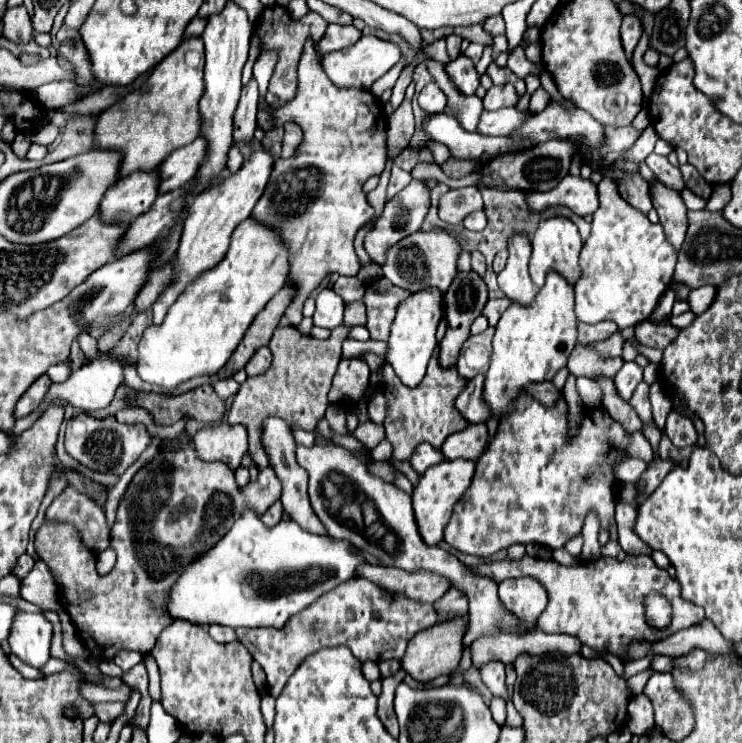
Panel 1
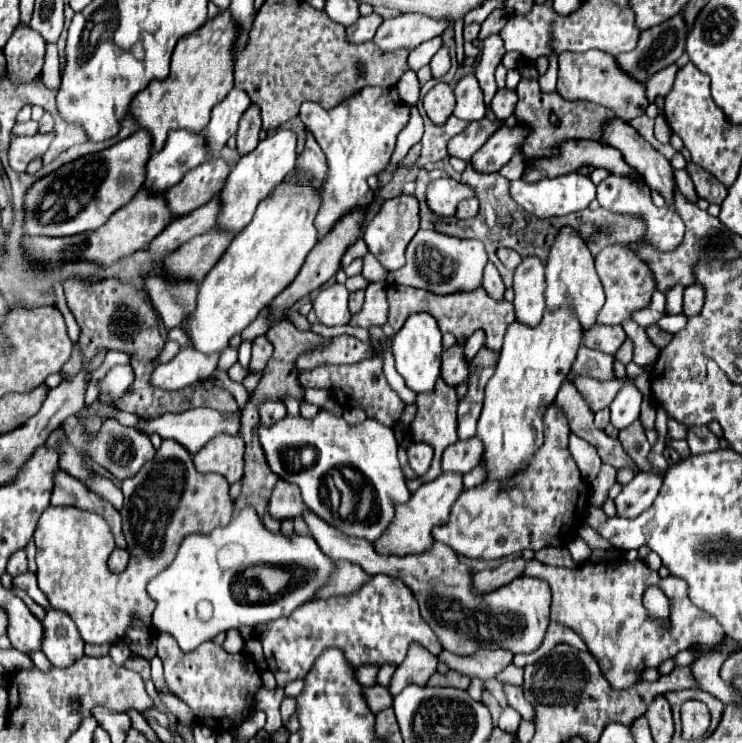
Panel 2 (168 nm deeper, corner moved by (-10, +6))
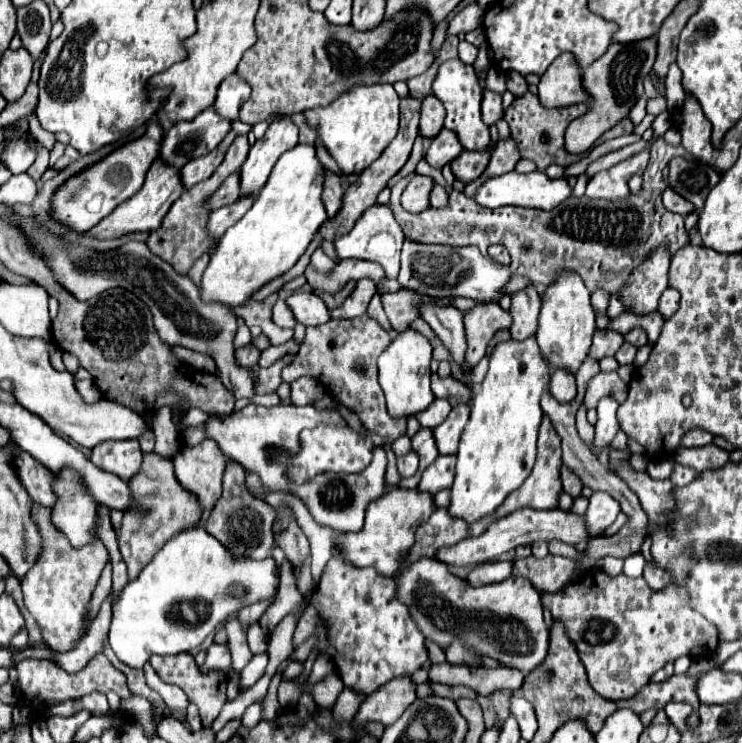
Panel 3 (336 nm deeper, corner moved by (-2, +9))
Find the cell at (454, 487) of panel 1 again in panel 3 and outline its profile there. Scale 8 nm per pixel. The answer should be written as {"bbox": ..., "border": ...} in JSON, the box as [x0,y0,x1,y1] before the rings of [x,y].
{"bbox":[336,487,434,577],"border":[[[394,487],[384,497],[374,499],[366,509],[366,521],[356,535],[338,535],[336,547],[354,567],[376,567],[380,575],[394,577],[414,545],[414,533],[434,513],[434,495],[420,489]]]}

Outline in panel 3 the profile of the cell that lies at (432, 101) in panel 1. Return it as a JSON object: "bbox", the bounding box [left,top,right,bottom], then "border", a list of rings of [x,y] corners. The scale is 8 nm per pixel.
{"bbox":[420,95,446,137],"border":[[[426,95],[420,109],[420,133],[424,137],[436,137],[444,125],[446,109],[436,95]]]}

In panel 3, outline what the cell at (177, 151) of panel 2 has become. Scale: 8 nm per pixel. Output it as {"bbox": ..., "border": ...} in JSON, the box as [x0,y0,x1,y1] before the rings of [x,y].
{"bbox":[158,107,230,169],"border":[[[208,107],[196,119],[176,123],[162,137],[158,159],[164,163],[174,163],[174,167],[180,169],[188,161],[214,151],[228,131],[230,121],[218,119],[214,109]]]}

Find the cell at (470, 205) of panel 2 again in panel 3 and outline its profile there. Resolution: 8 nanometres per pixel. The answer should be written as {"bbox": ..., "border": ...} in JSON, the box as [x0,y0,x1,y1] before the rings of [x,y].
{"bbox":[432,185,448,207],"border":[[[434,185],[432,191],[432,207],[446,207],[448,205],[448,191],[440,185]]]}

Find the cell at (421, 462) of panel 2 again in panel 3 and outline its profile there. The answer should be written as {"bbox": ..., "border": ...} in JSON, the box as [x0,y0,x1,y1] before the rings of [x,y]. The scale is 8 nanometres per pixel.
{"bbox":[398,451,418,477],"border":[[[410,451],[408,455],[398,457],[398,471],[402,477],[412,477],[418,469],[418,453]]]}

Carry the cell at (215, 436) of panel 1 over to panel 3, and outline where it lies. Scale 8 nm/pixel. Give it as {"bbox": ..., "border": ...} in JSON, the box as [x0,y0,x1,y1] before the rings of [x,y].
{"bbox":[174,439,226,509],"border":[[[204,439],[194,447],[182,447],[174,455],[174,473],[178,481],[198,495],[204,509],[214,507],[222,495],[222,477],[226,455],[214,439]]]}

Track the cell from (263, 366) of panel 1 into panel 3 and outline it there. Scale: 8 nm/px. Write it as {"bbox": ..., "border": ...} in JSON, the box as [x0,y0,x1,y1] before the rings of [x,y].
{"bbox":[236,345,260,367],"border":[[[246,345],[246,347],[240,347],[236,349],[236,361],[242,365],[242,367],[252,367],[258,363],[258,357],[260,357],[260,351],[254,347],[254,345]]]}

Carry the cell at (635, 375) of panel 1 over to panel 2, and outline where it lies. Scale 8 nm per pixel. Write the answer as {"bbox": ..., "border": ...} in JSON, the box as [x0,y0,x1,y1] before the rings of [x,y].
{"bbox":[610,382,642,430],"border":[[[628,382],[612,400],[610,404],[610,422],[616,430],[624,430],[634,420],[638,420],[642,404],[642,394],[634,388],[632,382]]]}

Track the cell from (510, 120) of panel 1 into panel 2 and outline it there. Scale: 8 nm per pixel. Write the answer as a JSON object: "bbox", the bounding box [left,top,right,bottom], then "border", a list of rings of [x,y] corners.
{"bbox":[448,118,504,160],"border":[[[482,118],[478,122],[470,122],[466,126],[464,132],[460,132],[458,136],[454,136],[450,142],[448,142],[448,156],[456,156],[456,158],[462,158],[462,160],[470,160],[472,154],[492,136],[494,130],[498,130],[504,122],[496,120],[488,120],[488,118]]]}

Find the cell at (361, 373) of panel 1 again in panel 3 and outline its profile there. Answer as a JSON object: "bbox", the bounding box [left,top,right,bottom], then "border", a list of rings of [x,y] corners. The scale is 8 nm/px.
{"bbox":[282,315,406,445],"border":[[[360,315],[354,319],[330,319],[318,327],[306,327],[306,337],[300,345],[296,359],[282,369],[282,379],[286,383],[296,381],[302,375],[310,375],[318,379],[324,389],[350,411],[354,411],[366,429],[378,433],[386,445],[406,433],[406,419],[392,417],[386,409],[386,399],[382,395],[382,387],[378,383],[378,367],[376,359],[388,345],[390,335],[368,315]]]}

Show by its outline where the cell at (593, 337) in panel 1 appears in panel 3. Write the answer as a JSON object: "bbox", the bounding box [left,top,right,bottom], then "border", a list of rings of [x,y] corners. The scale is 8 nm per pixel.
{"bbox":[588,329,624,359],"border":[[[596,329],[594,343],[592,343],[588,355],[594,357],[594,359],[602,359],[602,357],[608,357],[608,355],[614,355],[622,343],[624,343],[624,337],[618,331]]]}

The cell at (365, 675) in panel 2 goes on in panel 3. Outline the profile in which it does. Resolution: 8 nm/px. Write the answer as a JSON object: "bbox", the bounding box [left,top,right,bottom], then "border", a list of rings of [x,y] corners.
{"bbox":[314,673,344,709],"border":[[[336,673],[326,677],[318,687],[314,687],[314,701],[316,701],[316,705],[332,709],[332,705],[338,699],[338,695],[342,693],[342,689],[344,689],[344,683],[342,683],[342,679]]]}

